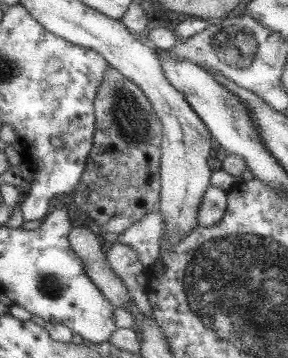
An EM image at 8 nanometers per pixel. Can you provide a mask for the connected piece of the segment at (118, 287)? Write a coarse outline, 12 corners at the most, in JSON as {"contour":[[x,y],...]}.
{"contour":[[72,227],[71,248],[87,276],[116,308],[136,310],[97,236]]}

